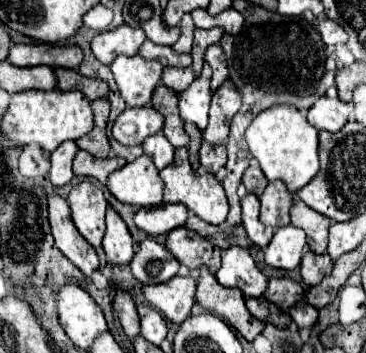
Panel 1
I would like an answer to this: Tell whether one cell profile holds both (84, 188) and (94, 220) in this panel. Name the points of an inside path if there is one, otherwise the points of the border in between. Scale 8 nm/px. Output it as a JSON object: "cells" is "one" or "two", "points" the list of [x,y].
{"cells":"one","points":[[90,214]]}

